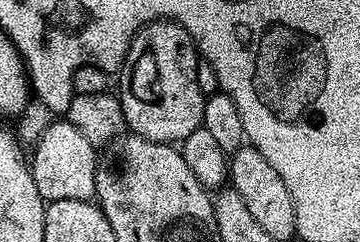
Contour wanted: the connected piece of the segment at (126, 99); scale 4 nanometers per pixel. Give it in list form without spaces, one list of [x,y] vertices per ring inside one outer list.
[[[155,19],[142,26],[130,42],[117,76],[116,96],[122,106],[125,126],[148,141],[171,145],[181,144],[188,133],[203,126],[202,114],[207,96],[202,95],[197,85],[199,60],[189,33],[178,23]]]

